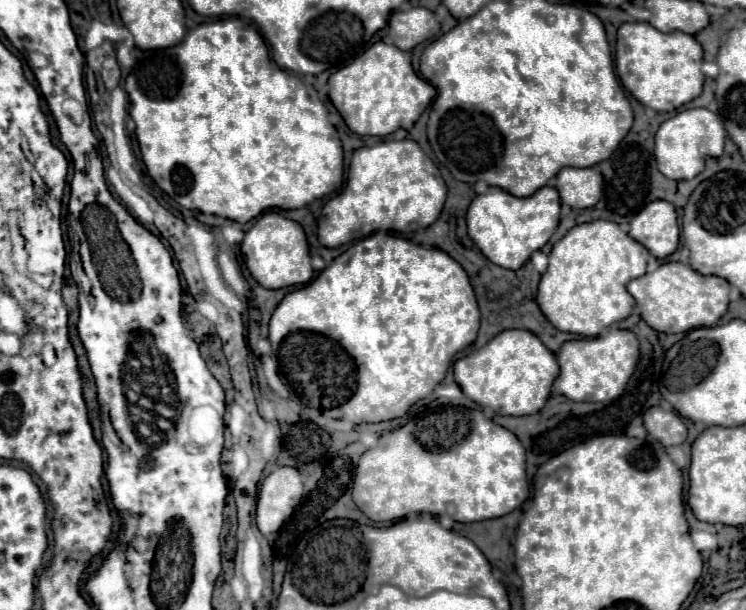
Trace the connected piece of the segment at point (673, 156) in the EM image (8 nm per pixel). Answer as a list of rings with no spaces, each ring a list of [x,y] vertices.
[[[684,109],[664,121],[656,131],[654,139],[654,157],[658,163],[658,171],[668,179],[694,179],[698,173],[704,171],[708,159],[722,155],[726,133],[716,113],[708,109]]]

